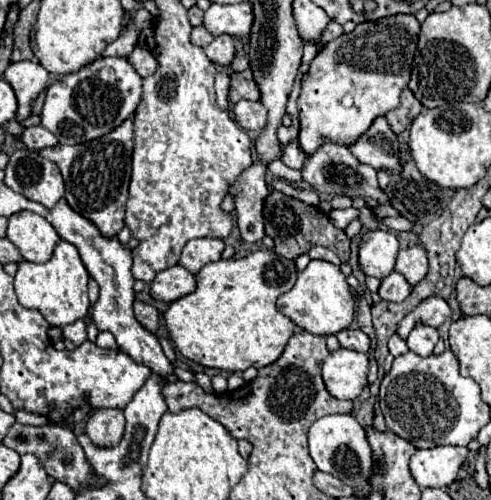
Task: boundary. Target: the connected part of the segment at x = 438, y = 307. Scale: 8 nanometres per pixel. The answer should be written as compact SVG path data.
M431 295L427 297L411 315L407 315L401 323L397 333L401 335L401 339L405 339L411 333L411 327L415 327L417 321L423 321L431 327L439 327L447 317L451 317L451 307L443 297Z

